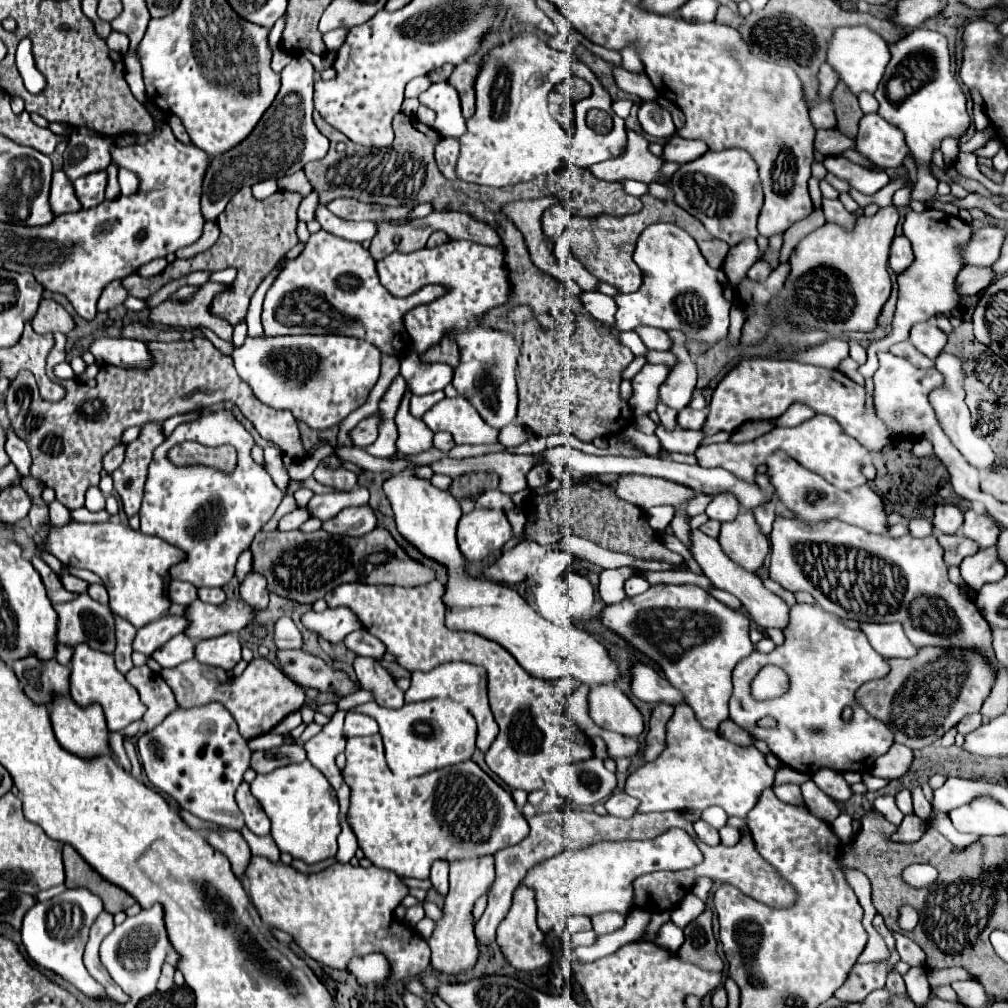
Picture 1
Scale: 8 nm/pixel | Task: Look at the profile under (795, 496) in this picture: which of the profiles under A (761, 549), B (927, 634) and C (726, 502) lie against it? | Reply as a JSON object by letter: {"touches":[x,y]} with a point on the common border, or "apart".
{"A":"apart","B":{"touches":[840,521]},"C":"apart"}

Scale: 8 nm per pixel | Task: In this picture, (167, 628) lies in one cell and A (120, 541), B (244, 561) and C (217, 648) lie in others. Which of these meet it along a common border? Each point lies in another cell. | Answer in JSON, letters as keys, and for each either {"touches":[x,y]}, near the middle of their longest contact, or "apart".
{"A":{"touches":[152,621]},"B":"apart","C":"apart"}

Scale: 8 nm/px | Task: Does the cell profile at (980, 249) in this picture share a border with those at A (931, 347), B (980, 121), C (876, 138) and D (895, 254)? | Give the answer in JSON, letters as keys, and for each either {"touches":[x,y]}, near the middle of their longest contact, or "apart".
{"A":"apart","B":"apart","C":"apart","D":"apart"}

